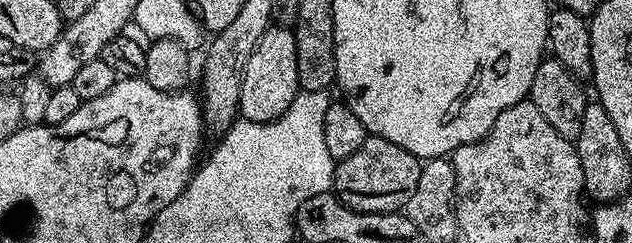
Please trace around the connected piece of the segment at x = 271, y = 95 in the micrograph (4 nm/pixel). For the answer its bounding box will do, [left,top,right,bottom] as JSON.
[239,26,301,122]

